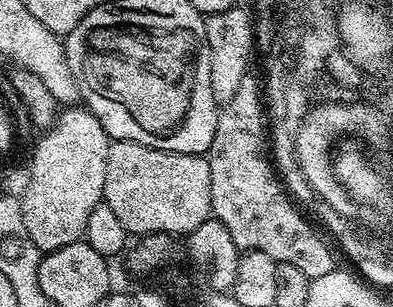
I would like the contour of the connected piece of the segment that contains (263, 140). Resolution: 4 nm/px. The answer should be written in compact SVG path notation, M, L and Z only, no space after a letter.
M249 72L242 84L238 84L234 97L223 103L219 111L214 140L206 155L210 164L212 217L226 224L234 244L241 252L266 252L266 256L278 264L294 264L294 268L306 272L310 279L326 276L326 272L337 269L338 254L333 243L293 201L273 165L261 79L256 79L255 73Z

